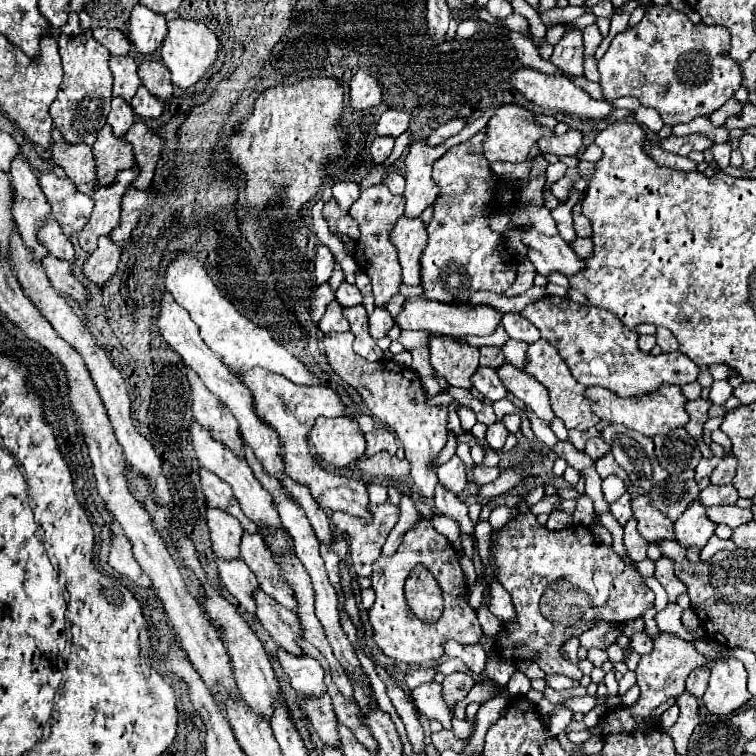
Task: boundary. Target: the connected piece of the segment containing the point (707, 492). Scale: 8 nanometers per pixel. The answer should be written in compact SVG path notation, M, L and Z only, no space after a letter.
M708 485L704 491L700 491L700 501L706 507L712 505L734 505L738 501L738 491L734 489L734 485Z

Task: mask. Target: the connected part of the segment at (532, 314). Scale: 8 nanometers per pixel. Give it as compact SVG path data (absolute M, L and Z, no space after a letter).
M546 295L540 301L526 305L522 315L528 317L540 329L540 335L558 349L574 379L586 387L600 385L620 397L642 397L656 393L662 385L692 383L700 373L700 369L684 353L672 351L658 357L642 353L638 349L636 333L626 329L618 317L604 309L574 303L568 297L562 299Z

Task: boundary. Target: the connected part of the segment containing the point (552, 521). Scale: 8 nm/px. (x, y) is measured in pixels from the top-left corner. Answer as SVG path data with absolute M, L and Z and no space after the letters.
M552 511L550 513L546 527L550 530L560 530L573 524L572 516L561 511Z

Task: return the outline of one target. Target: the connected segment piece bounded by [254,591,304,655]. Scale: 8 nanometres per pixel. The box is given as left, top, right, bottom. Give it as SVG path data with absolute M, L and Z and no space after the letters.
M262 591L254 593L254 599L258 605L256 617L262 623L262 627L272 635L272 639L292 655L304 653L298 645L298 641L302 639L302 625L298 625L298 615L278 605L278 601L266 597L266 593Z

